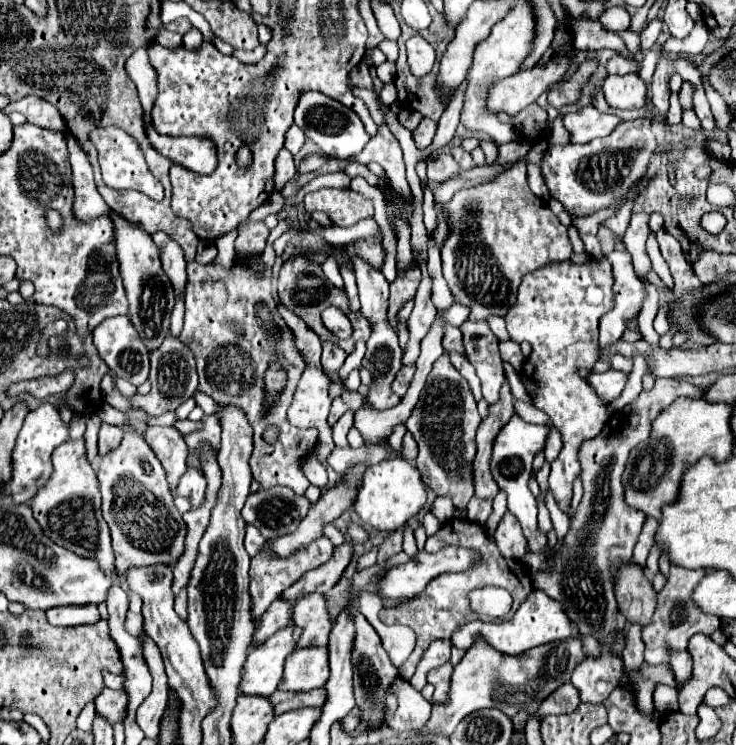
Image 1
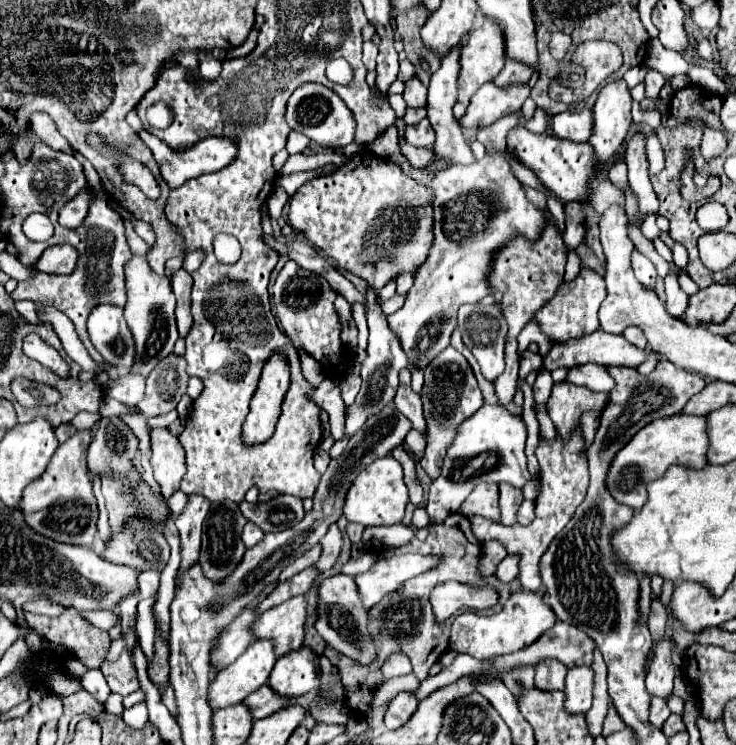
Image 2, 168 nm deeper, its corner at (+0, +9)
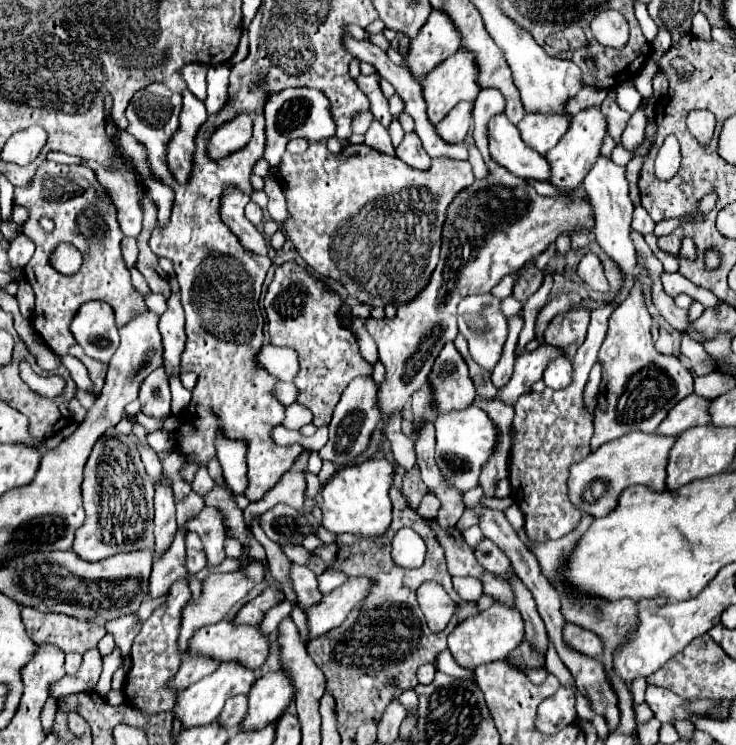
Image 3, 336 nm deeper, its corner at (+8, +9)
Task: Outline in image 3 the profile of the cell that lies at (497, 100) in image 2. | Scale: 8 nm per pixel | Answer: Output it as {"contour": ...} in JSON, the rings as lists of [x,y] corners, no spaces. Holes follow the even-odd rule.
{"contour":[[[473,102],[457,104],[457,108],[453,108],[449,116],[445,116],[445,120],[437,124],[437,134],[449,144],[461,144],[471,126],[471,112],[473,112]]]}

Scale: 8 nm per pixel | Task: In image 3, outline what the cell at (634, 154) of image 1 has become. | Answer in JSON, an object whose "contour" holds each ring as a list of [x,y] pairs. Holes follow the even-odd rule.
{"contour":[[[499,114],[489,122],[489,152],[495,162],[515,176],[549,182],[549,162],[521,140],[517,126],[511,124],[505,114]]]}

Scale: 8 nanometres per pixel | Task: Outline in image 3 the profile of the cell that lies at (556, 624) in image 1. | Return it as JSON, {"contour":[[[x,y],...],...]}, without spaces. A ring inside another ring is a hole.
{"contour":[[[493,604],[489,610],[483,610],[455,626],[455,630],[447,636],[447,646],[457,660],[459,666],[475,670],[479,664],[503,660],[509,652],[513,652],[523,642],[523,626],[525,620],[517,608],[509,608],[507,604]]]}

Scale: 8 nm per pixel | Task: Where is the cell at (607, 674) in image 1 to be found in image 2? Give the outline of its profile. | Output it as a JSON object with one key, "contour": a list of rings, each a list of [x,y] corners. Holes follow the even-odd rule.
{"contour":[[[591,666],[569,668],[565,678],[565,712],[581,714],[593,702],[593,670]]]}

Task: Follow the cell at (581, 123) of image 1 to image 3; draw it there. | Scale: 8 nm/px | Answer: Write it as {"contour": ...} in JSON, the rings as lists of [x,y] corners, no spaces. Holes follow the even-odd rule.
{"contour":[[[527,112],[517,124],[521,138],[539,154],[547,154],[569,130],[569,116],[543,116]]]}

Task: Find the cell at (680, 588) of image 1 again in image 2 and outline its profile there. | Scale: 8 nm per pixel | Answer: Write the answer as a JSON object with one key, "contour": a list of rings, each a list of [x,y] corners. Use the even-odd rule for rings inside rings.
{"contour":[[[663,640],[655,650],[655,658],[651,662],[651,670],[647,674],[647,692],[649,696],[659,696],[667,700],[673,690],[673,662],[669,656],[669,640]]]}

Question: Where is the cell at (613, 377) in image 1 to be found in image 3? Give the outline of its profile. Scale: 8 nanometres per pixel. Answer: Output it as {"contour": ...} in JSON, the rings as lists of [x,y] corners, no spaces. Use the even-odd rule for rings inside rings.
{"contour":[[[557,358],[557,360],[549,362],[549,366],[543,374],[543,382],[553,390],[567,388],[573,382],[573,364],[571,364],[571,360]]]}

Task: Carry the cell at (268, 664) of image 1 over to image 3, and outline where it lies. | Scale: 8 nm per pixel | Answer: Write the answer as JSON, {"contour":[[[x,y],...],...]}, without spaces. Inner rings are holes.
{"contour":[[[235,660],[229,664],[221,664],[211,676],[199,680],[197,684],[185,688],[179,696],[177,696],[177,706],[173,710],[173,714],[183,722],[185,728],[191,726],[203,726],[203,724],[211,724],[217,720],[217,716],[221,714],[221,708],[225,706],[225,702],[237,694],[249,694],[253,682],[257,680],[255,670],[253,668],[245,668],[243,664],[237,664]]]}

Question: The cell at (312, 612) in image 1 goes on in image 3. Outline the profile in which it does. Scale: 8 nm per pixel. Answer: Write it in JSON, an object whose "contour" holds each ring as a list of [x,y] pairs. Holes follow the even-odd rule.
{"contour":[[[221,620],[219,624],[211,624],[211,626],[195,632],[195,636],[191,638],[191,644],[189,644],[189,654],[211,656],[219,662],[239,660],[241,664],[245,664],[249,668],[261,668],[269,656],[269,634],[261,632],[261,624],[253,624],[253,626],[239,624],[237,626],[233,622]]]}

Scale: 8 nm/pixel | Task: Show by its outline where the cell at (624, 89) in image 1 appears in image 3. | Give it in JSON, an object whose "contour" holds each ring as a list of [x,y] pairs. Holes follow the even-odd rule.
{"contour":[[[589,106],[581,110],[577,116],[573,116],[565,138],[547,154],[547,160],[551,164],[551,184],[555,184],[561,190],[577,188],[589,174],[589,168],[593,168],[593,164],[597,162],[605,134],[607,134],[607,118],[601,106]]]}

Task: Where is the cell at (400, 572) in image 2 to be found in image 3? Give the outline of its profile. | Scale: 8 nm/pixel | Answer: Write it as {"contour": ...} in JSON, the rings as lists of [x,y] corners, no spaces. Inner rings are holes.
{"contour":[[[351,576],[343,586],[325,594],[319,604],[309,608],[307,618],[309,618],[311,638],[341,626],[347,614],[357,604],[361,604],[365,596],[369,596],[369,584],[373,584],[373,580],[365,576]]]}

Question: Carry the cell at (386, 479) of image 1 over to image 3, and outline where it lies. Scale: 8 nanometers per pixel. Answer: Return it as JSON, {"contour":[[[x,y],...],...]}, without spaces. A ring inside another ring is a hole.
{"contour":[[[365,460],[357,466],[337,472],[337,476],[333,476],[331,482],[321,490],[321,498],[317,498],[323,512],[323,526],[335,534],[349,532],[349,534],[359,534],[359,536],[381,536],[391,524],[389,490],[393,486],[393,476],[395,476],[395,468],[387,460]]]}

